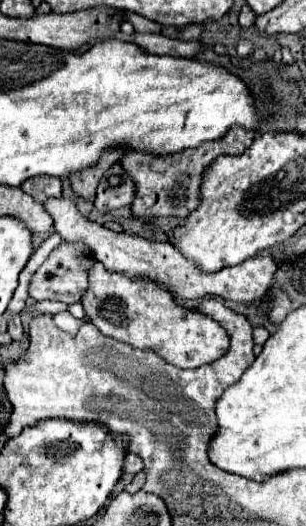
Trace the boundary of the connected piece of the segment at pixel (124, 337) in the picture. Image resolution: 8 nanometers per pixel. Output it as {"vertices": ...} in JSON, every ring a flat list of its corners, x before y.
{"vertices":[[96,261,90,269,90,285,84,291,80,303,84,305,86,317,100,329,102,335,114,337,136,349,150,349,164,361,180,369,192,369,216,361,228,349,228,335,224,329,204,317,196,309,186,309,174,301,174,297,152,281,134,281,122,273,104,269]]}

